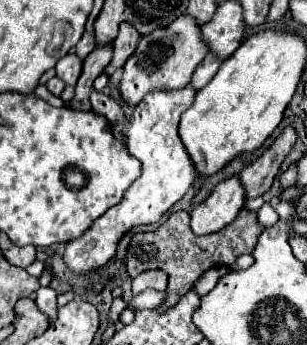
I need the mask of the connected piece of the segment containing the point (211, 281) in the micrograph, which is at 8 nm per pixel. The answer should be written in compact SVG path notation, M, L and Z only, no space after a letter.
M213 266L213 268L209 268L209 270L203 274L203 278L199 280L195 292L197 292L199 296L207 294L207 292L217 284L217 280L219 280L223 274L227 274L227 272L229 272L229 268L225 268L225 266Z

